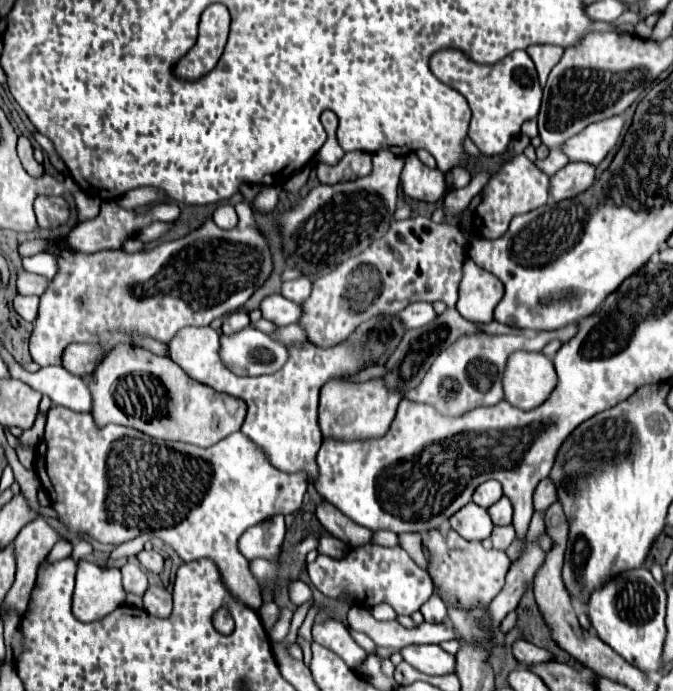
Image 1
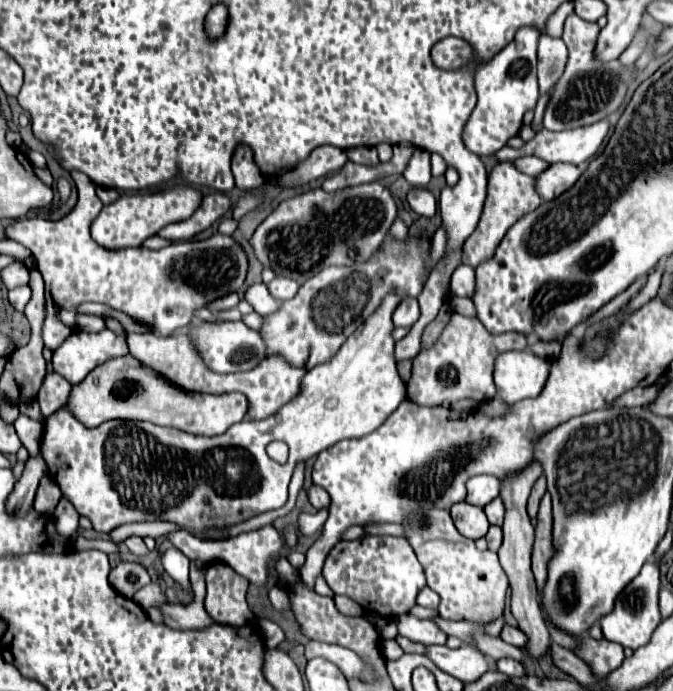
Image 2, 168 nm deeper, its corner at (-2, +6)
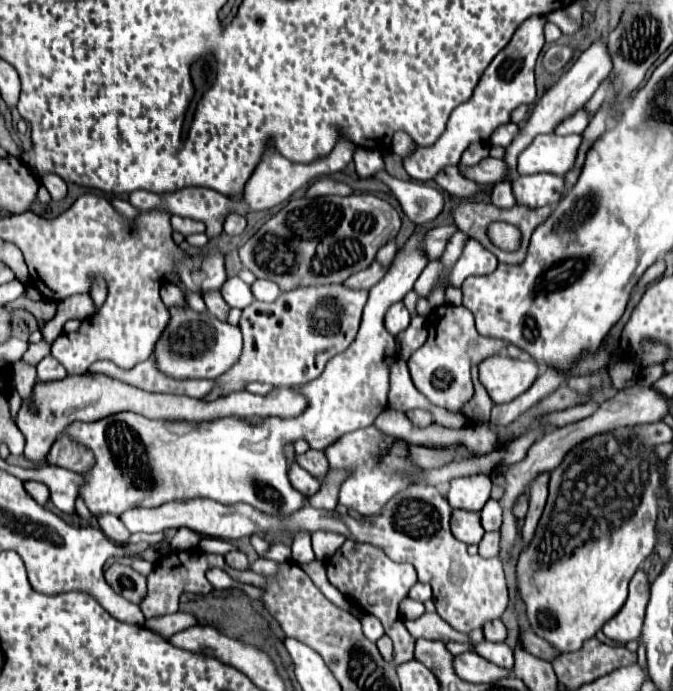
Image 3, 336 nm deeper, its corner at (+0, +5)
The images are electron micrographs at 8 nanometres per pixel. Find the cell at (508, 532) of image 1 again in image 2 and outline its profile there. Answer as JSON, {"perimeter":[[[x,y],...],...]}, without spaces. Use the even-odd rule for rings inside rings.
{"perimeter":[[[490,526],[488,534],[486,534],[486,540],[488,540],[490,550],[498,550],[500,544],[502,544],[502,528],[500,526]]]}

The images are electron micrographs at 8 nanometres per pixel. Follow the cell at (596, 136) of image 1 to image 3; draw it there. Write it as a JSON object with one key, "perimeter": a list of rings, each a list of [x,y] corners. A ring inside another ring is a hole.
{"perimeter":[[[556,133],[540,135],[530,143],[528,149],[520,153],[518,173],[564,175],[566,171],[572,169],[580,143],[582,143],[580,135],[568,135],[568,137],[558,137]]]}

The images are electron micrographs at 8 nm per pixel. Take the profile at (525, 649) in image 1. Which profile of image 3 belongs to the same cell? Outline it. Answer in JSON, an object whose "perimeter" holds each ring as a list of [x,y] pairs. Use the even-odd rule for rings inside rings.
{"perimeter":[[[500,619],[484,623],[482,631],[484,631],[484,639],[488,639],[488,641],[504,641],[506,639],[506,627]]]}

